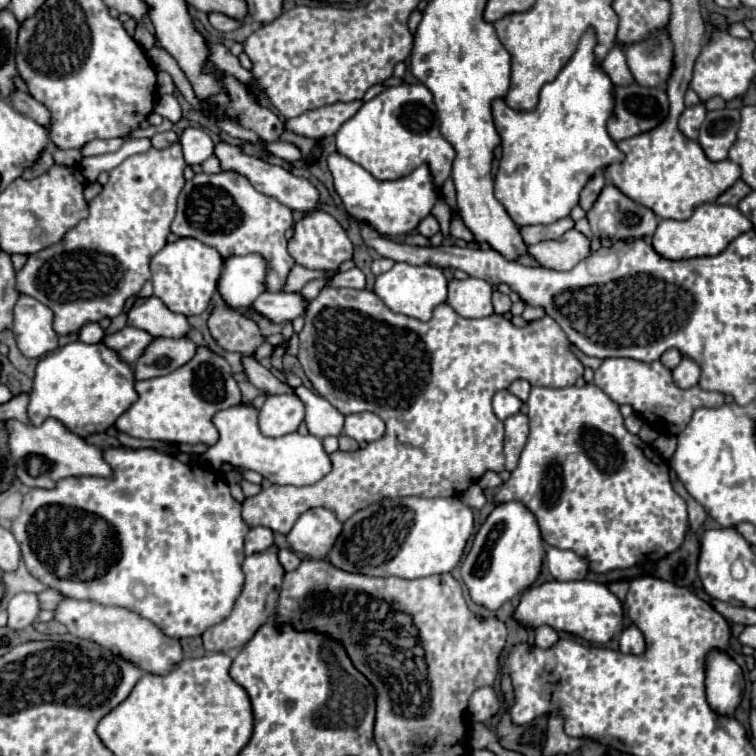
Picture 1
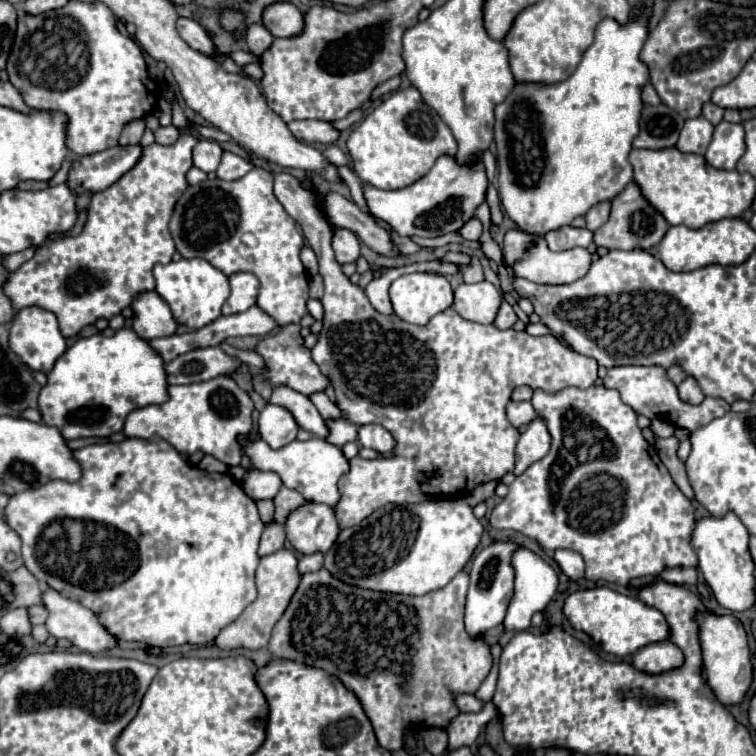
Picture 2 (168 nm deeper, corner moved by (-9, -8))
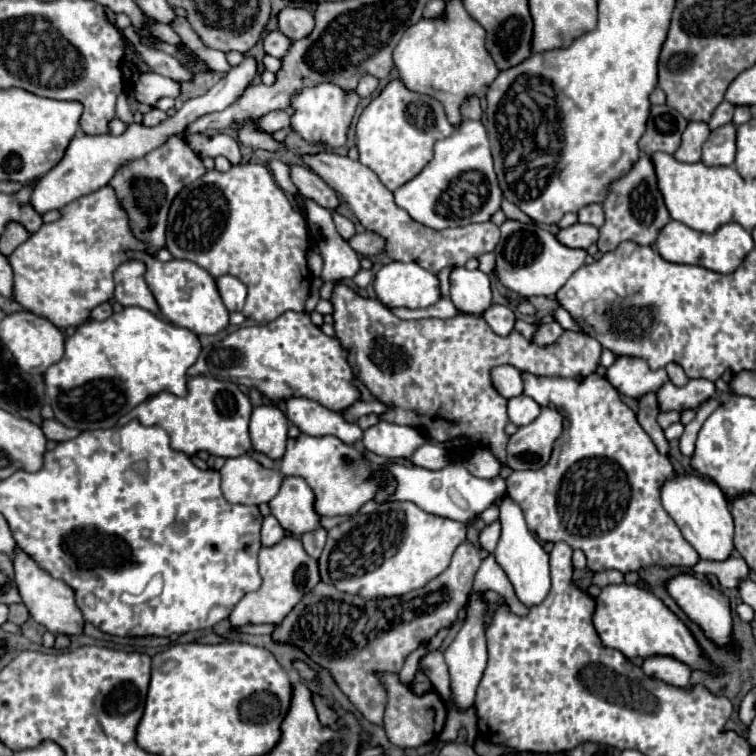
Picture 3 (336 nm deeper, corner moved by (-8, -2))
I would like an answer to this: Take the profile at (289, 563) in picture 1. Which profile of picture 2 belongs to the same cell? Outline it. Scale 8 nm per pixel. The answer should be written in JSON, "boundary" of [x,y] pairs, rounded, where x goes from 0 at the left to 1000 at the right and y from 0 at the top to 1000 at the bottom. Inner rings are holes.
{"boundary":[[[411,731],[411,734],[401,734],[396,739],[396,755],[398,758],[409,758],[409,755],[422,755],[427,747],[427,731]]]}

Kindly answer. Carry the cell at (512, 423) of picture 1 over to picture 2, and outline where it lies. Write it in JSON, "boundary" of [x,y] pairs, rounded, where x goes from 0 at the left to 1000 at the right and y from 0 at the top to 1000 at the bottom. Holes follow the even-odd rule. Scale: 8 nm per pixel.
{"boundary":[[[716,554],[702,557],[694,570],[687,578],[684,586],[684,610],[681,610],[681,628],[694,626],[697,618],[702,618],[708,610],[718,607],[729,594],[729,575],[724,562]]]}

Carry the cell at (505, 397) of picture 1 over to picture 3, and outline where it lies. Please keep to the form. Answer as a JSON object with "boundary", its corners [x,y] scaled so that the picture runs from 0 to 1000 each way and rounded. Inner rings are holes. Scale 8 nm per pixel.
{"boundary":[[[688,522],[688,525],[677,525],[672,530],[672,552],[680,562],[690,565],[690,562],[698,562],[701,557],[706,557],[714,546],[714,536],[701,528],[698,522]]]}

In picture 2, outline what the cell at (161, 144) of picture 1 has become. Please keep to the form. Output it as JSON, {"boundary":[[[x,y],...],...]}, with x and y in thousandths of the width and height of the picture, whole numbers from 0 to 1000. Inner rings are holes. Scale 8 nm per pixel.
{"boundary":[[[221,165],[221,168],[210,168],[210,171],[205,173],[205,187],[208,187],[210,192],[229,192],[237,179],[239,179],[239,176],[237,176],[237,171],[234,171],[231,165]]]}

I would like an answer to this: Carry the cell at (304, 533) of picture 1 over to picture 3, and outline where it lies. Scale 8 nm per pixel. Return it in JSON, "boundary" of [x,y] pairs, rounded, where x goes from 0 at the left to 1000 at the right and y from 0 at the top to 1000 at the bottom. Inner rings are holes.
{"boundary":[[[376,631],[368,655],[354,665],[360,681],[389,710],[423,700],[423,681],[415,673],[415,649],[399,631]]]}

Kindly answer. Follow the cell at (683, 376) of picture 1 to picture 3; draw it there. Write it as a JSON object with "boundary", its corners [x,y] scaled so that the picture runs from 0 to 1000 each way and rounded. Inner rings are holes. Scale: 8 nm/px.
{"boundary":[[[913,501],[907,509],[894,512],[892,507],[878,507],[873,512],[870,530],[876,544],[905,544],[905,541],[923,541],[931,530],[937,530],[939,525],[944,525],[947,512],[942,504],[934,501]]]}

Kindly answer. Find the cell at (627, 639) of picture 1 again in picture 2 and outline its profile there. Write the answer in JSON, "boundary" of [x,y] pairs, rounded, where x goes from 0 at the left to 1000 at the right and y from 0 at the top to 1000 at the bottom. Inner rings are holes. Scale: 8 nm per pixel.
{"boundary":[[[888,848],[861,851],[837,866],[840,885],[858,893],[872,893],[872,890],[896,885],[903,880],[903,874],[906,874],[903,861]]]}

